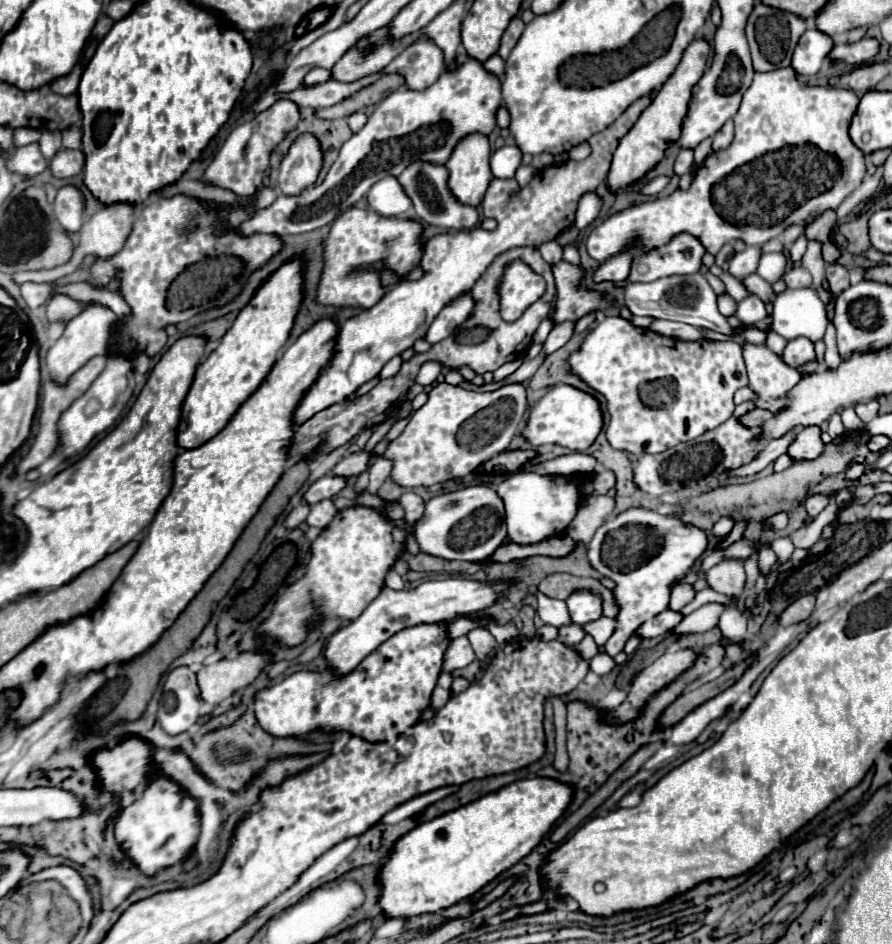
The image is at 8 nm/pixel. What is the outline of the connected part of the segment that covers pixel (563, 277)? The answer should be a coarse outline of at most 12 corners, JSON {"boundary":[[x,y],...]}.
{"boundary":[[568,262],[552,268],[566,320],[602,310],[606,300],[582,286],[584,270]]}

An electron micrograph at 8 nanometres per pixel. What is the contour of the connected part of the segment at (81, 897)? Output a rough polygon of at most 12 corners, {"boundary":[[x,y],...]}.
{"boundary":[[72,866],[44,868],[26,878],[60,880],[78,904],[84,904],[84,920],[94,918],[88,884]]}

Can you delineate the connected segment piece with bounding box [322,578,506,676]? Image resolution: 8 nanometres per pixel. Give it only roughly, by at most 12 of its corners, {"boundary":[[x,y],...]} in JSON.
{"boundary":[[430,580],[382,594],[322,658],[348,676],[404,628],[484,610],[506,584]]}

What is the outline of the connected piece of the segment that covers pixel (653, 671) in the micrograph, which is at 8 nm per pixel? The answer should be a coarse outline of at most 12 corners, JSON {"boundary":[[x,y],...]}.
{"boundary":[[694,650],[664,652],[636,674],[626,702],[606,720],[632,720],[656,688],[692,666]]}

